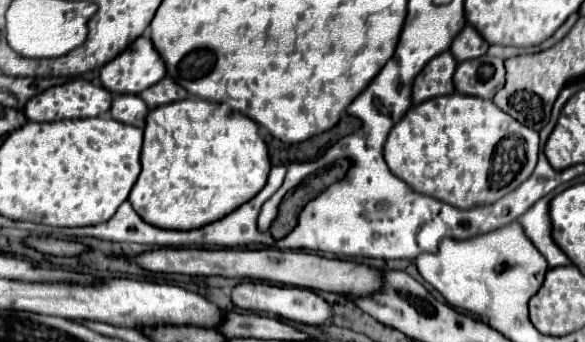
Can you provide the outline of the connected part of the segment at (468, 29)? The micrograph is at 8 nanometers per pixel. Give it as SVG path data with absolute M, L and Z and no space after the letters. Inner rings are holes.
M466 25L452 41L450 51L460 63L460 61L482 57L488 51L488 43L480 37L480 33L476 33L476 29L472 29L472 25Z

